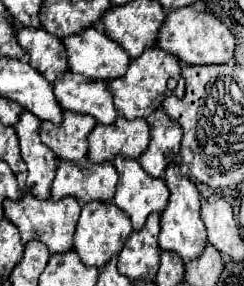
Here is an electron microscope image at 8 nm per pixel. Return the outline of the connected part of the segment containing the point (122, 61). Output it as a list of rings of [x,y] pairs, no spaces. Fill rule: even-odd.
[[[83,28],[83,32],[77,32],[63,42],[69,56],[69,68],[91,80],[119,78],[129,66],[127,52],[95,28]]]

